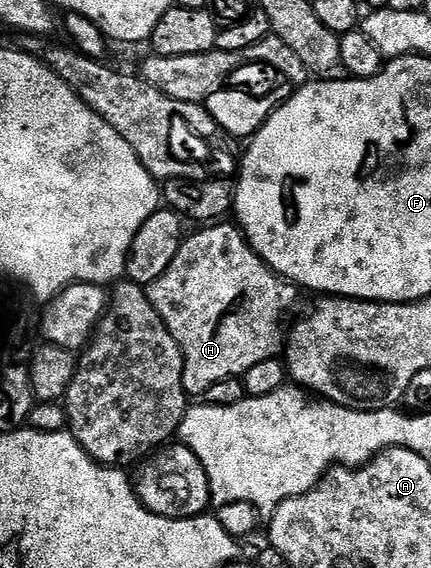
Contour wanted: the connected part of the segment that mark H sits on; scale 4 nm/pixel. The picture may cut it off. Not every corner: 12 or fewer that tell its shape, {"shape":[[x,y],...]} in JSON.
{"shape":[[201,226],[146,287],[203,396],[279,356],[296,284]]}

